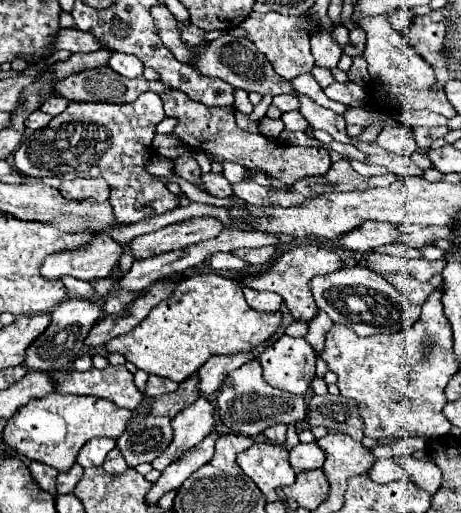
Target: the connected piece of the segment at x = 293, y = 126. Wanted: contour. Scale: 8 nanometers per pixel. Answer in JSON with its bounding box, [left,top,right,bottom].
[282,110,308,130]

